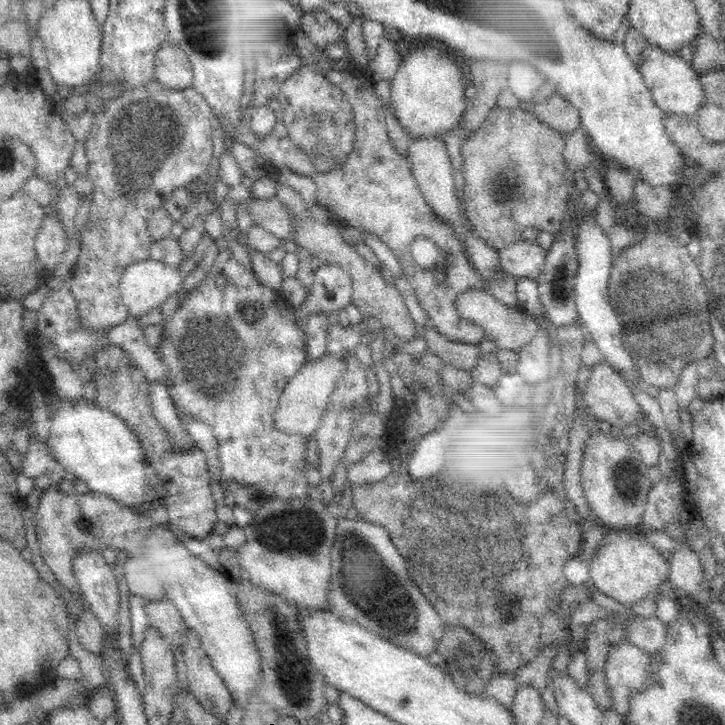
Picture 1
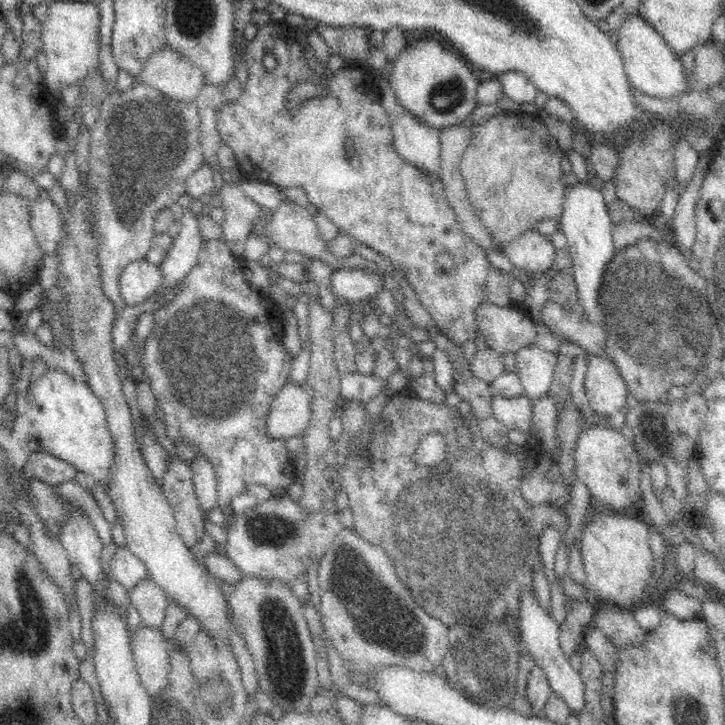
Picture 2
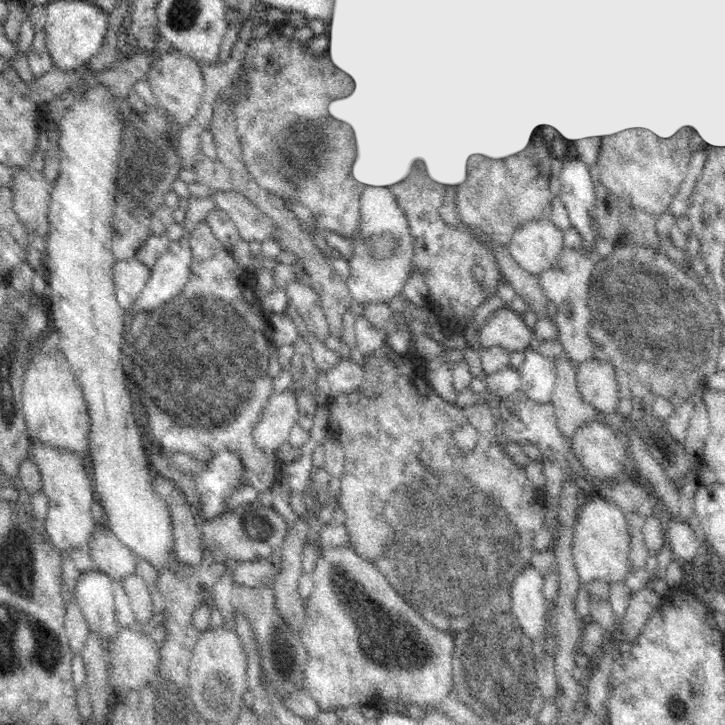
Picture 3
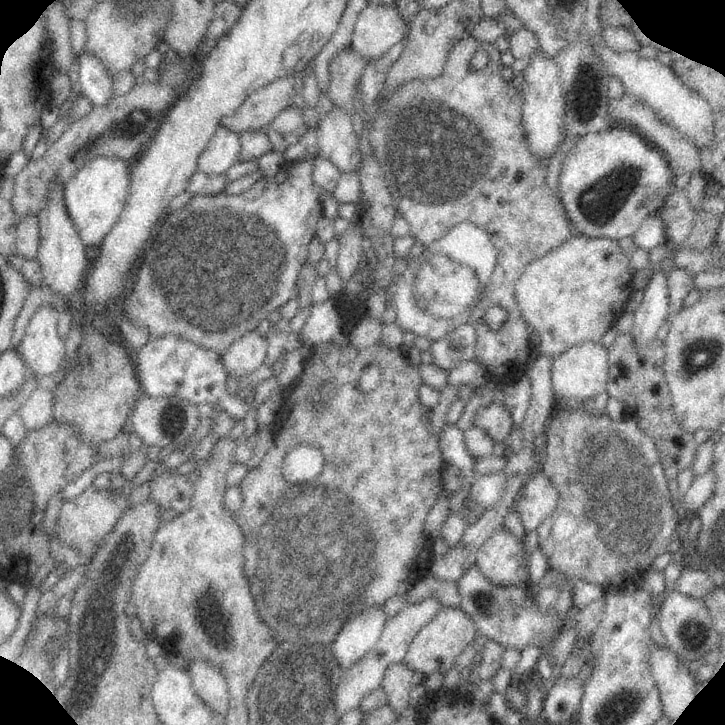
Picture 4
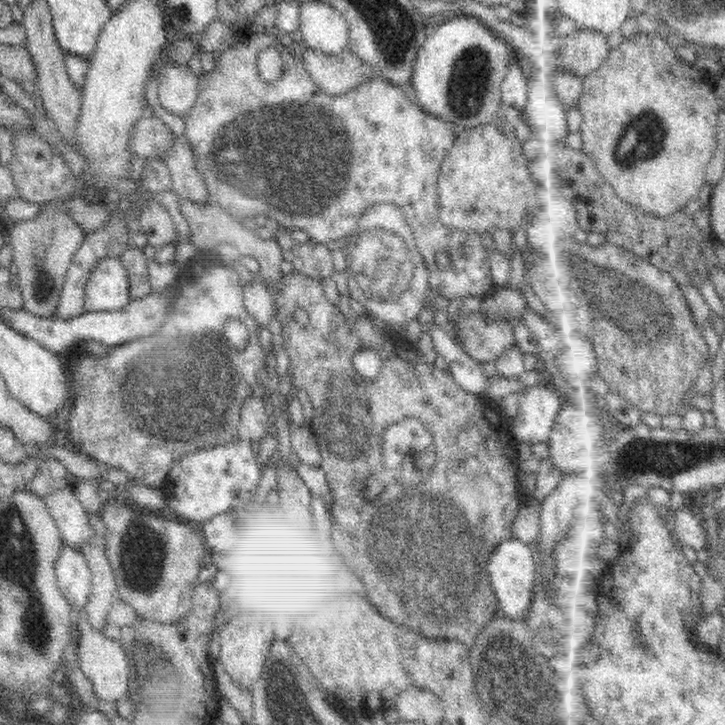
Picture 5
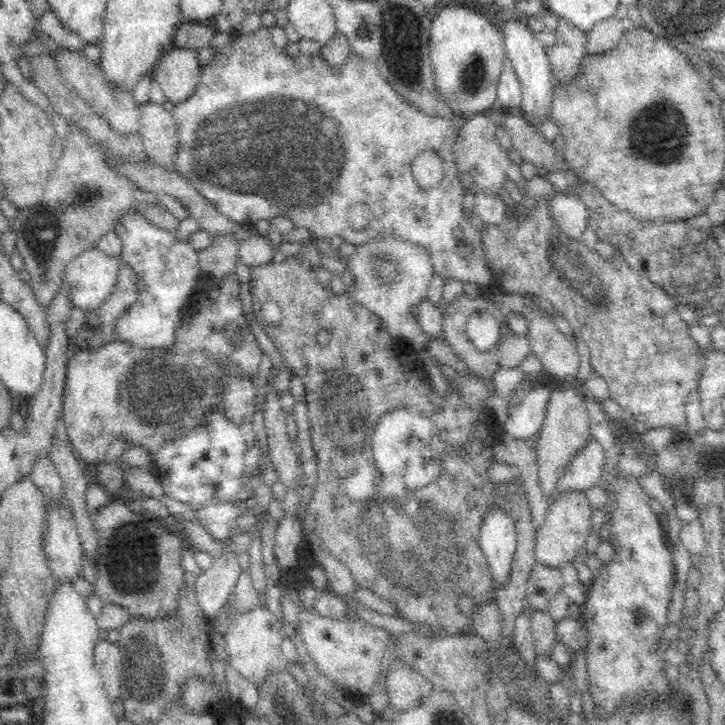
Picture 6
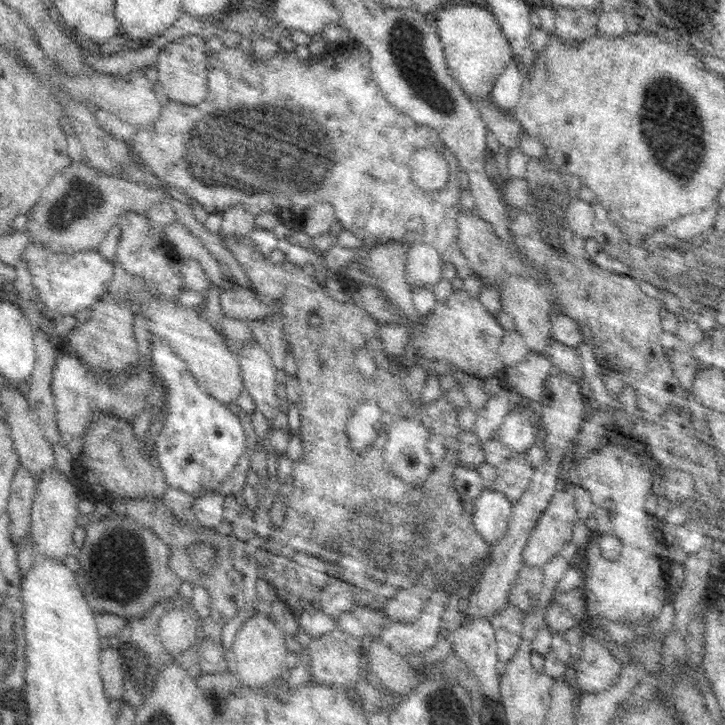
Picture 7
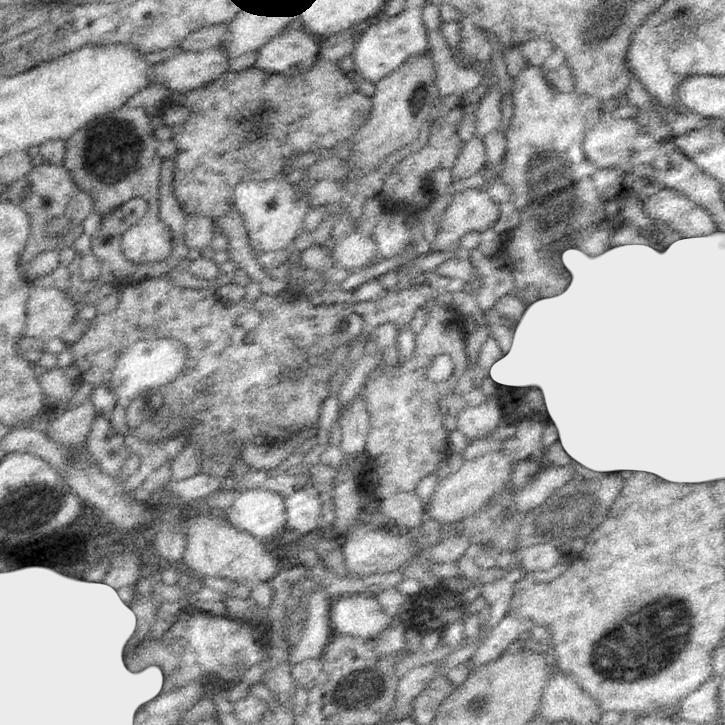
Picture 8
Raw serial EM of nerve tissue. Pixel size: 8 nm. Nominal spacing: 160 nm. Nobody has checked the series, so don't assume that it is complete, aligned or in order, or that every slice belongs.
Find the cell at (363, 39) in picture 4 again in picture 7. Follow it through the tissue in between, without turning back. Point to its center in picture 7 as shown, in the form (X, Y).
(182, 69)

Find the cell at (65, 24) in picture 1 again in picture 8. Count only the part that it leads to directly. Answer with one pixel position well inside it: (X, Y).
(697, 32)

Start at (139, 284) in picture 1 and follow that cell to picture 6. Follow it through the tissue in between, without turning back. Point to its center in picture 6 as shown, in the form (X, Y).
(90, 280)

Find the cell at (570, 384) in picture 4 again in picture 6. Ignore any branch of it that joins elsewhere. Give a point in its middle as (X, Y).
(571, 215)

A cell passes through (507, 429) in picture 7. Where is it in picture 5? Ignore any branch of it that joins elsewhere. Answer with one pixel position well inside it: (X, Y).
(532, 425)

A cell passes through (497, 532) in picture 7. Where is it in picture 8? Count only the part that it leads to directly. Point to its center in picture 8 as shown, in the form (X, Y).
(262, 514)

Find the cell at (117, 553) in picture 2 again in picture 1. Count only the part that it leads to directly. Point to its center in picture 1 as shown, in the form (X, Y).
(142, 583)

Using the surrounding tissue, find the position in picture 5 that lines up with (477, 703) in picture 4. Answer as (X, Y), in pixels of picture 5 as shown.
(657, 562)

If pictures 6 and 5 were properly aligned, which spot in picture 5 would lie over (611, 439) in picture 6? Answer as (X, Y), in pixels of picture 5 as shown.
(610, 433)

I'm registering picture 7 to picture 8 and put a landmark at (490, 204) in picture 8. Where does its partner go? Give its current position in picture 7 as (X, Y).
(227, 210)

